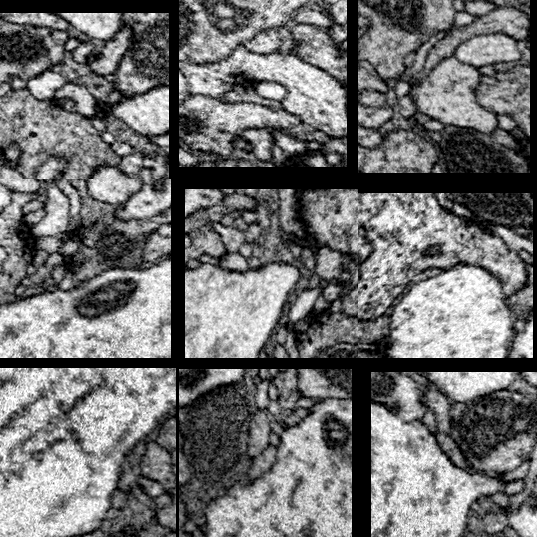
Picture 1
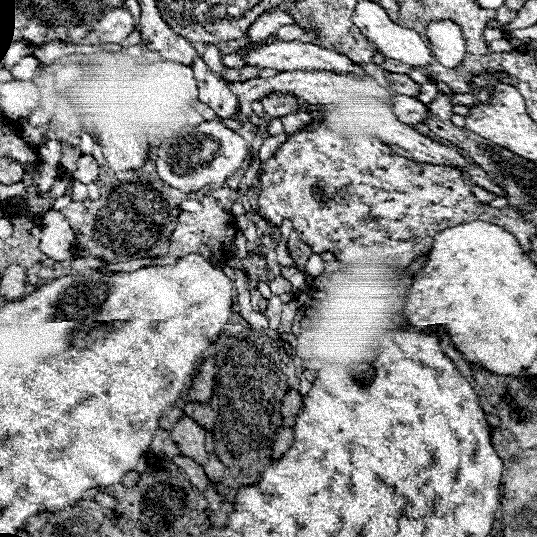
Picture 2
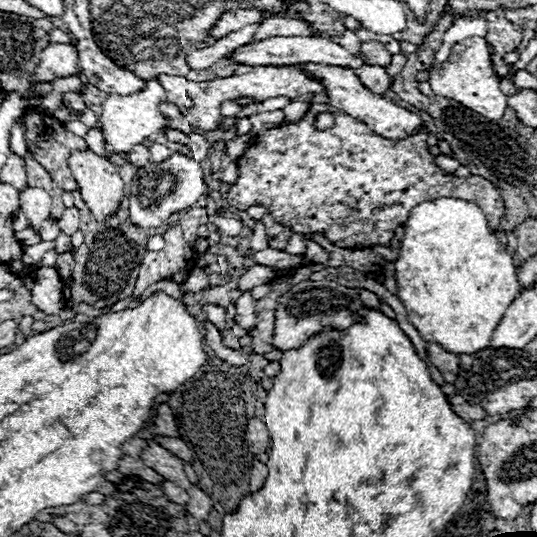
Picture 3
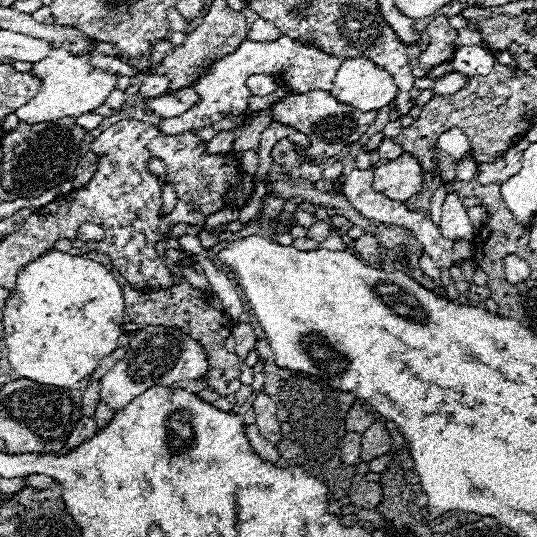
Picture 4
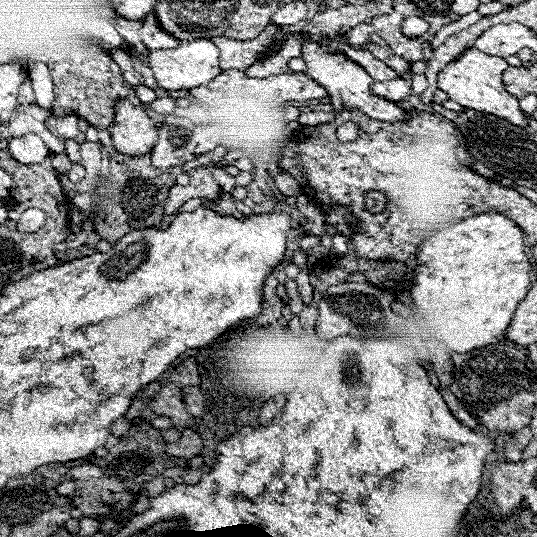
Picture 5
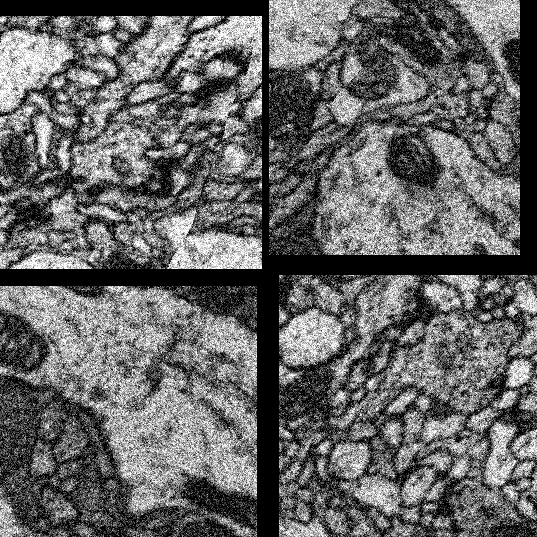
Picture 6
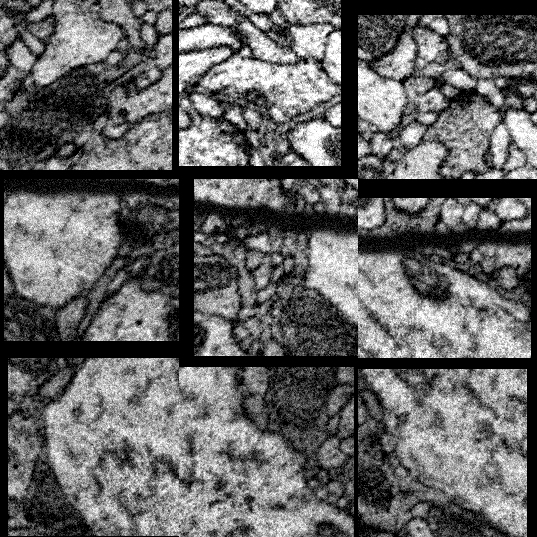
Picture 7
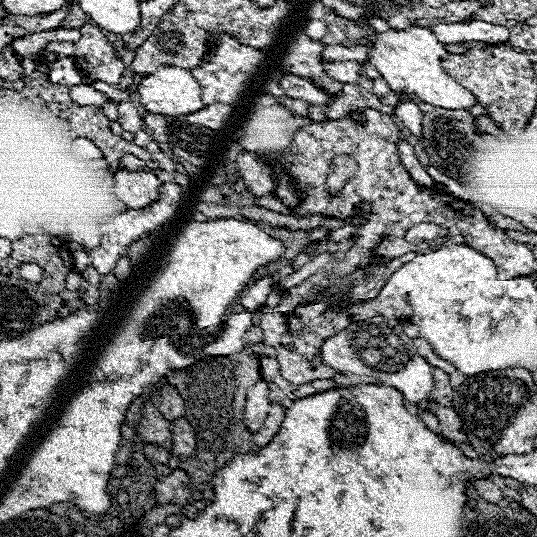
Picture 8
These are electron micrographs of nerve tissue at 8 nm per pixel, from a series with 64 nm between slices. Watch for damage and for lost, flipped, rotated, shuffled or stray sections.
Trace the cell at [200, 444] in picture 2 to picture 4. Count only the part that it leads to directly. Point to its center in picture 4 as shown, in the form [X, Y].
[375, 442]

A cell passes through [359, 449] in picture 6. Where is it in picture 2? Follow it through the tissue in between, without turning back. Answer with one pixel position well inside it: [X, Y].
[125, 145]

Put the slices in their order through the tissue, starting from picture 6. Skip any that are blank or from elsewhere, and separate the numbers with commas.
6, 8, 4, 1, 5, 7, 3, 2

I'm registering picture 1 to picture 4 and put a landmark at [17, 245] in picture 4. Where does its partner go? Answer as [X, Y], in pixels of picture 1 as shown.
[505, 260]

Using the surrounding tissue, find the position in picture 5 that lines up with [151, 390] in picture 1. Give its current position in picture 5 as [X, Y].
[169, 334]

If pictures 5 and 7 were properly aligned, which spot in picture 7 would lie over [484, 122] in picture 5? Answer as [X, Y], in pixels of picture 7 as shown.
[85, 75]

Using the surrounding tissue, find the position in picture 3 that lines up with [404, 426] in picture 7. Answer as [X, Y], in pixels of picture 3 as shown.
[90, 460]

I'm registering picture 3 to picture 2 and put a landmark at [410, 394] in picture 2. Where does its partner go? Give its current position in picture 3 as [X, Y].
[374, 373]

